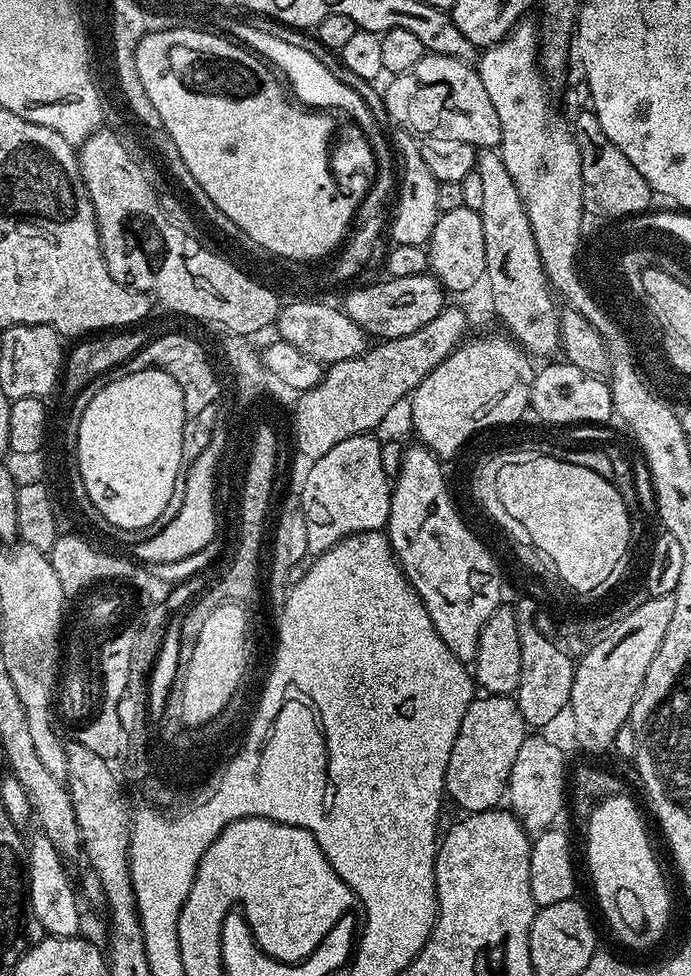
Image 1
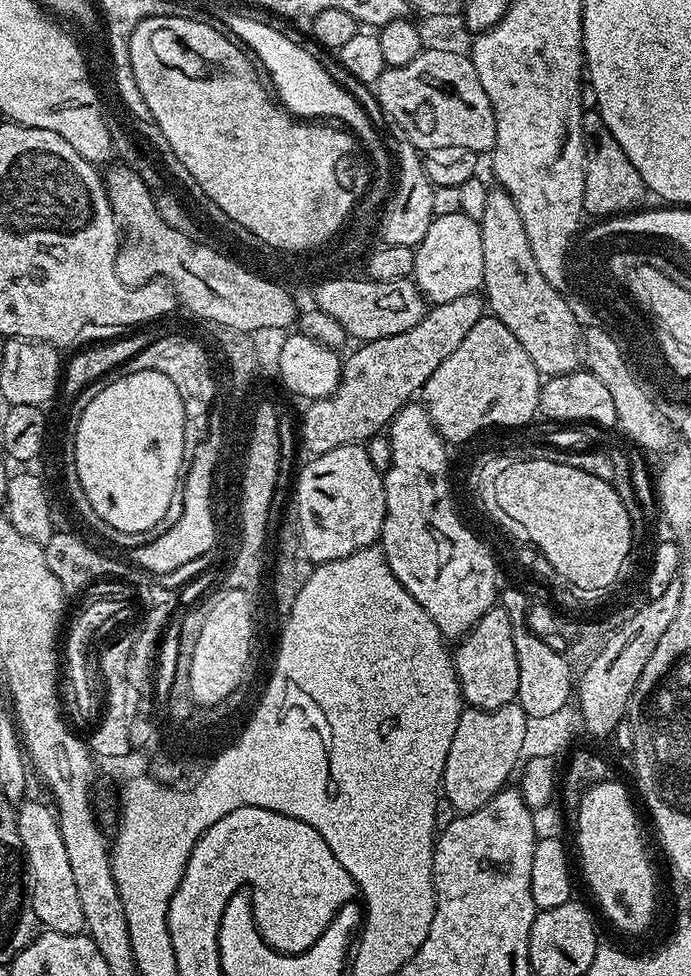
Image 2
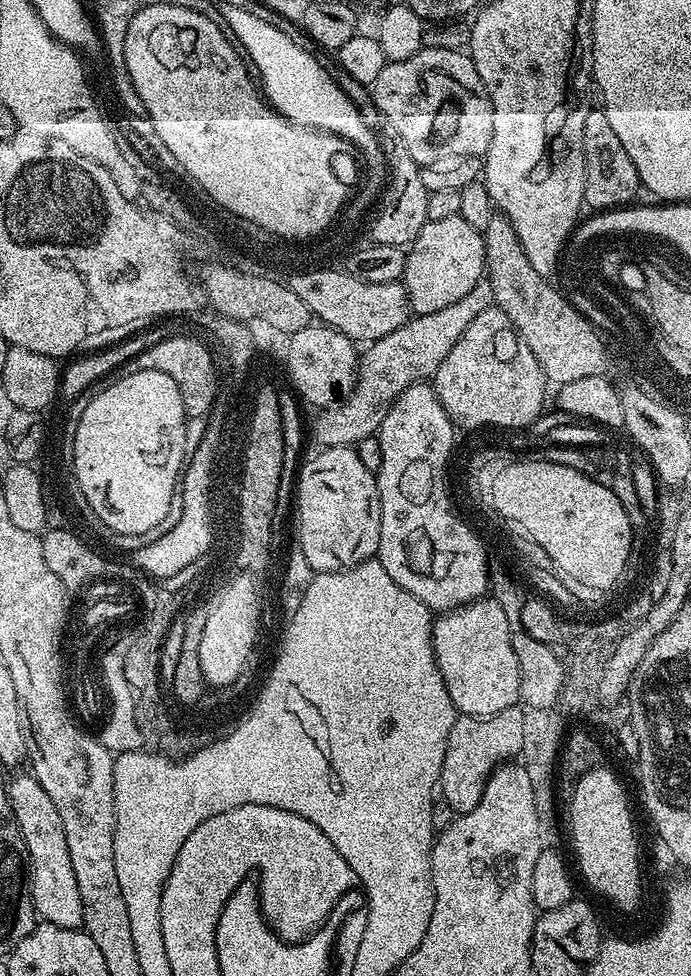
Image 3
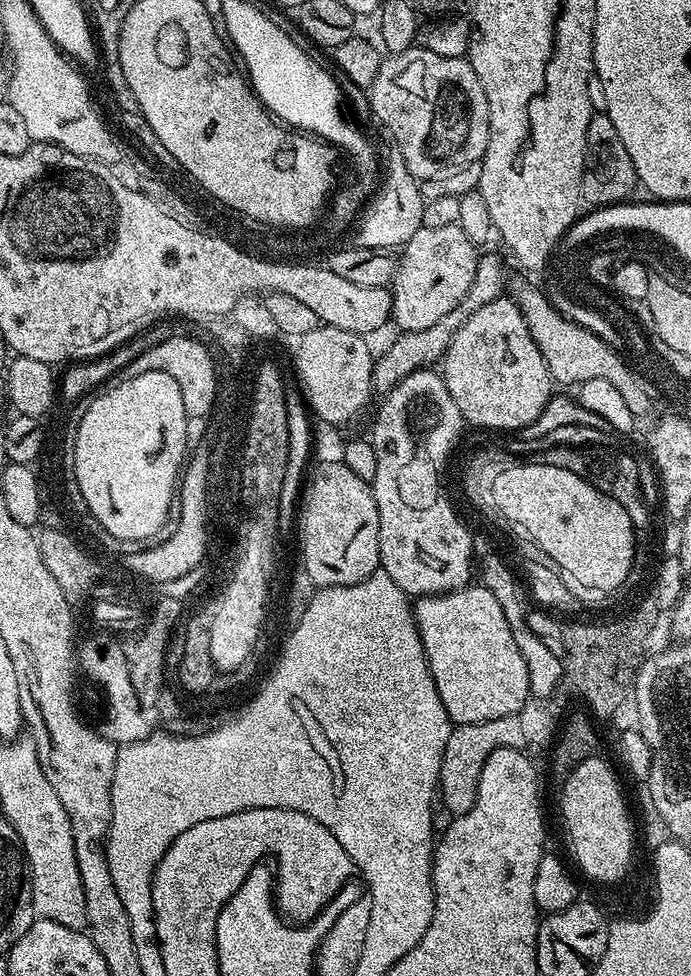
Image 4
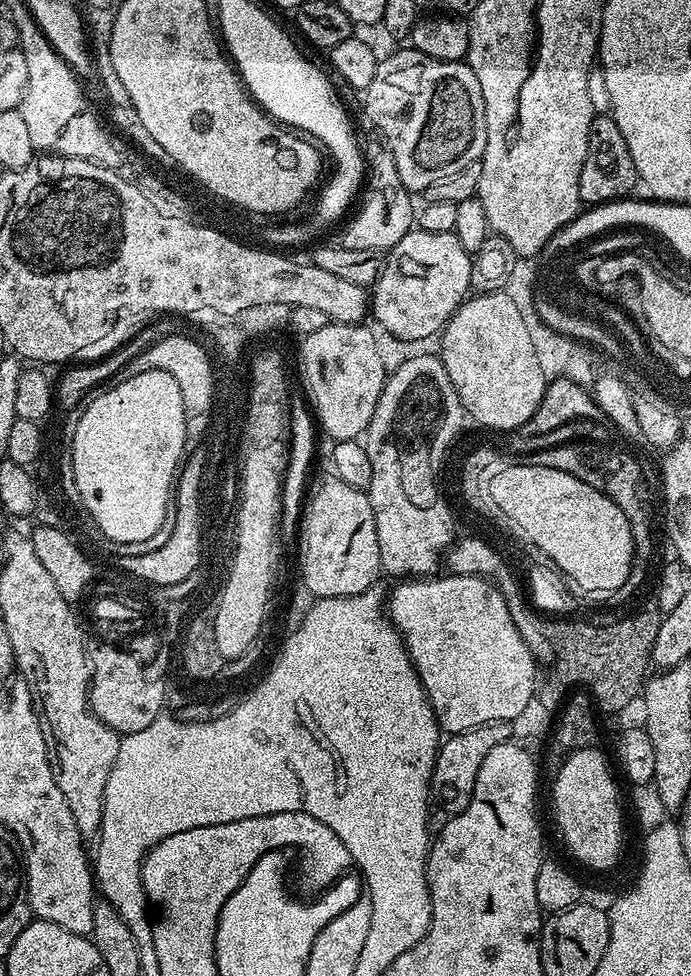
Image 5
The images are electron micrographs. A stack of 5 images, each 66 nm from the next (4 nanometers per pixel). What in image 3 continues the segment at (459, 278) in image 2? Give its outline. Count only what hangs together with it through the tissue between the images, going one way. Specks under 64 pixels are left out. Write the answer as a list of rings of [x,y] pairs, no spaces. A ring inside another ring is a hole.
[[[460,215],[454,218],[429,220],[427,224],[422,226],[422,230],[417,234],[415,240],[412,241],[407,249],[407,254],[408,261],[402,283],[405,290],[408,291],[411,311],[418,316],[434,314],[434,310],[443,310],[445,306],[458,302],[458,298],[470,294],[470,290],[474,290],[476,283],[485,279],[486,276],[483,231],[470,226],[470,222],[466,222],[466,218],[462,218]]]

